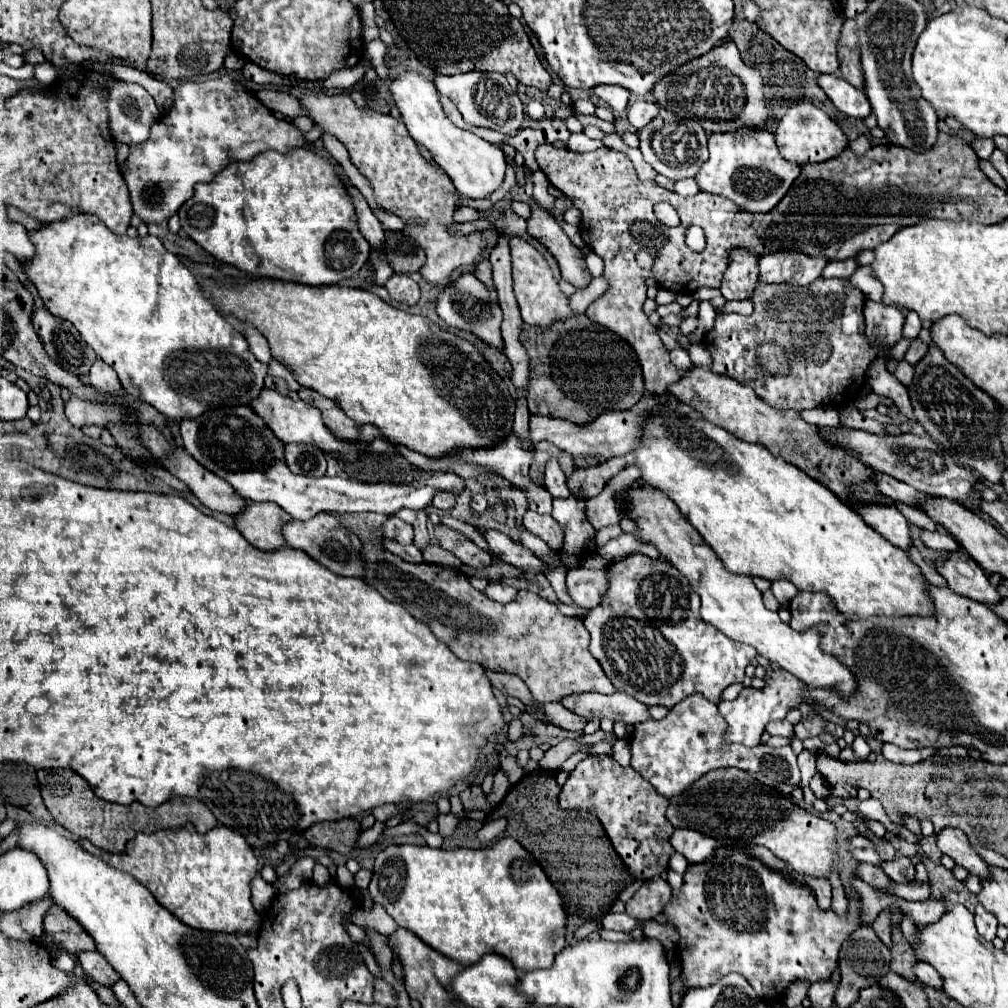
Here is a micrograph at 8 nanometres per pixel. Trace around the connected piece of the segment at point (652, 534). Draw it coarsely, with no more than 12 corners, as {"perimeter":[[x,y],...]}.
{"perimeter":[[636,482],[640,538],[690,580],[702,620],[810,688],[858,682],[722,566],[666,494]]}

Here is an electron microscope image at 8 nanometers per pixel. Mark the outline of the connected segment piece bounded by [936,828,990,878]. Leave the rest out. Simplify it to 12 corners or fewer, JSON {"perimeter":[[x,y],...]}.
{"perimeter":[[958,828],[936,834],[938,848],[978,878],[988,864]]}

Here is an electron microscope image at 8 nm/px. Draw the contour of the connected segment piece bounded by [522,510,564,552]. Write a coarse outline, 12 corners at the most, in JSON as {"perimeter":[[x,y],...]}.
{"perimeter":[[526,510],[522,524],[552,550],[564,548],[564,528],[550,514]]}

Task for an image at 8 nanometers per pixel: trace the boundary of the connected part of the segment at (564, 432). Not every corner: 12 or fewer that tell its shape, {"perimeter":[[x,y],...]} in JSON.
{"perimeter":[[604,412],[580,428],[530,416],[530,442],[548,440],[572,456],[632,452],[646,418]]}

